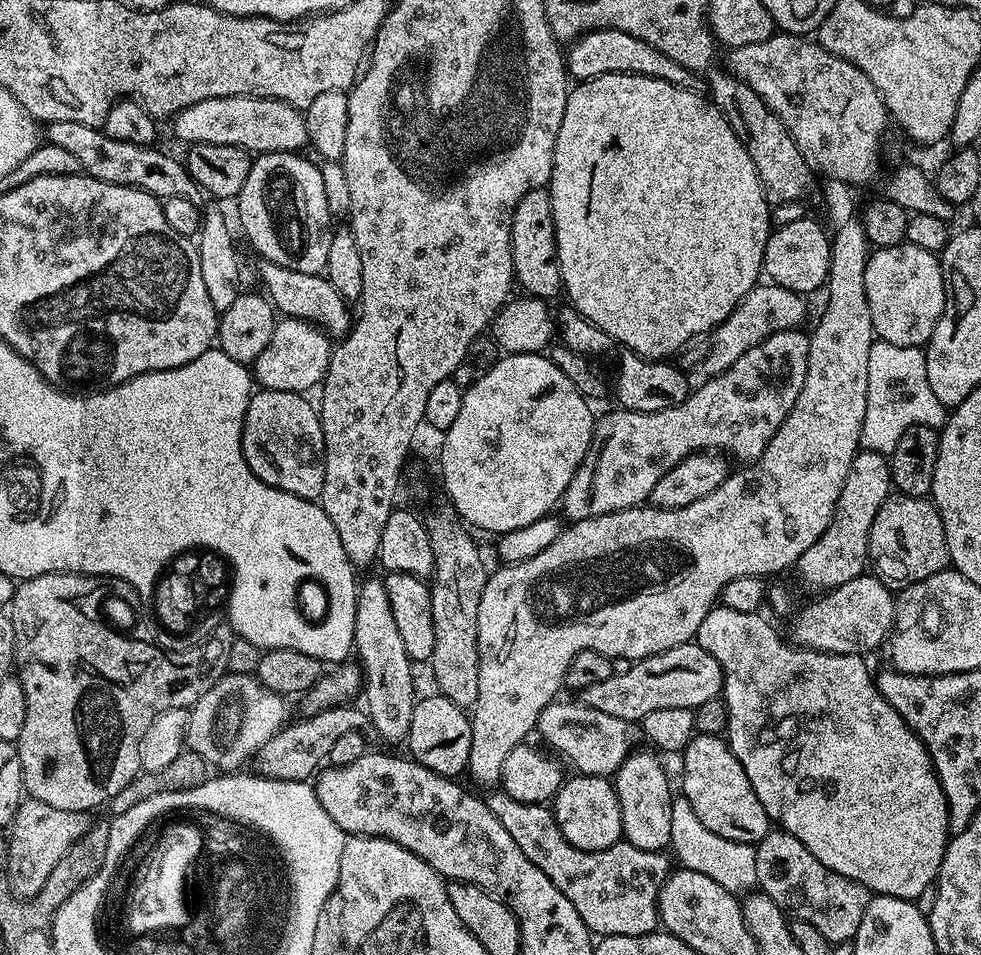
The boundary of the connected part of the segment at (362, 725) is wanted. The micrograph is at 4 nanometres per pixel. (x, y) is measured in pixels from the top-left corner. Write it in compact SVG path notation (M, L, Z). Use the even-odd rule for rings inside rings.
M356 706L322 710L313 716L300 718L297 724L292 722L281 728L280 732L274 734L274 738L270 738L266 746L262 746L256 753L255 771L270 780L308 780L317 771L316 763L328 757L330 746L334 746L341 734L364 732L369 727L367 711L352 707Z

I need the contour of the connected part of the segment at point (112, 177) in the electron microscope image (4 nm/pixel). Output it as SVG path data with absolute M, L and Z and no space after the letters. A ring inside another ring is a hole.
M53 120L47 125L46 140L60 152L73 156L80 163L79 171L95 180L121 184L127 188L142 188L161 201L166 198L190 198L190 202L203 205L205 192L188 173L187 167L172 156L159 152L156 146L138 146L132 142L118 142L104 133L103 127L86 126L82 122Z

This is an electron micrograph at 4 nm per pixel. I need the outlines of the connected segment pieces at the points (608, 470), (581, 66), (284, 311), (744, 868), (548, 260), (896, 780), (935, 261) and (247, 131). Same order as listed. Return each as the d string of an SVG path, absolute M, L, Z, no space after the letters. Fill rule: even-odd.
M791 328L778 334L770 334L758 346L746 350L730 370L717 376L709 376L700 389L689 391L681 404L660 406L657 412L625 412L615 410L595 421L590 446L586 458L574 470L570 486L566 486L562 497L562 516L565 521L575 522L586 518L598 518L602 514L621 512L627 508L643 505L649 499L651 490L668 470L678 466L682 458L693 456L696 452L715 450L721 454L730 454L733 461L751 462L757 460L766 450L770 438L778 434L778 426L794 410L798 394L802 394L802 382L806 382L806 362L810 358L809 333Z
M595 28L593 32L585 32L583 36L571 41L566 52L566 67L573 81L589 80L602 74L630 74L631 76L649 76L676 84L679 88L691 88L694 92L703 93L706 80L703 75L690 71L686 66L674 62L658 46L650 46L650 42L642 42L642 38L634 38L634 34L626 34L617 28Z
M264 260L261 265L260 280L265 288L263 291L281 317L306 320L332 338L343 338L348 335L354 323L353 309L352 312L348 309L351 308L349 301L345 300L342 294L338 294L338 290L334 290L327 276L318 272L302 274L298 270L283 268L269 260Z
M683 796L673 797L670 816L670 848L680 864L696 873L704 874L737 896L750 892L757 885L757 852L755 845L733 842L719 838L707 830L694 814L689 800Z
M547 187L530 190L512 215L512 275L515 283L519 287L521 284L523 291L537 300L548 302L551 296L561 295L564 283L556 257L552 193Z
M713 606L706 618L702 618L702 626L698 626L695 638L702 649L718 660L724 672L722 699L724 709L728 712L726 739L738 762L742 762L742 770L746 770L746 778L750 778L750 786L754 786L754 794L758 794L758 802L762 802L769 821L798 838L798 842L802 842L802 846L806 846L806 850L810 850L810 854L814 854L814 858L818 858L822 866L846 878L854 878L854 882L862 882L869 893L919 901L919 896L935 885L950 839L946 794L936 776L926 746L916 737L916 731L906 726L902 714L898 714L898 710L894 710L894 706L890 706L890 702L882 698L875 686L873 673L868 673L868 660L863 655L816 652L814 649L799 648L788 642L784 644L783 638L760 615L759 611L743 612Z
M907 242L876 248L866 266L866 302L870 302L872 331L879 339L907 348L927 345L946 303L941 257Z
M227 96L226 98L206 98L202 102L194 102L194 106L183 108L177 112L174 117L176 123L176 136L180 140L185 140L185 145L191 146L194 144L217 144L218 146L238 146L253 154L263 154L265 152L295 152L299 153L303 144L309 143L308 127L304 121L305 113L301 109L296 108L292 104L286 103L284 100L269 100L266 96Z

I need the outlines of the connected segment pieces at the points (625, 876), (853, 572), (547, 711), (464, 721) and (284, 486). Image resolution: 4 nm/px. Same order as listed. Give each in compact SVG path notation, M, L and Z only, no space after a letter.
M492 790L486 796L488 809L506 826L506 834L518 842L518 850L570 898L574 910L582 914L589 932L597 937L605 936L644 936L657 931L660 924L658 898L660 888L668 880L669 853L638 850L638 846L621 842L601 852L578 850L558 830L551 807L542 804L527 804L510 798L502 790Z
M865 448L857 452L850 466L850 474L846 474L846 482L842 486L842 494L838 498L838 506L834 510L830 526L826 526L822 538L818 538L818 542L814 542L814 546L810 546L810 550L806 550L806 554L802 554L802 558L794 565L794 572L800 575L800 580L806 587L813 588L816 594L823 594L845 585L850 579L865 575L870 564L868 558L870 526L874 526L874 518L882 502L888 499L892 491L892 470L887 457L883 453Z
M557 698L544 707L536 723L536 732L553 753L559 754L565 761L568 759L576 767L573 769L582 776L615 777L624 759L632 755L637 747L636 736L638 740L635 723L602 714L602 710L594 710L583 702L576 701L575 704L563 698Z
M433 694L425 698L417 699L414 706L414 718L410 718L410 730L406 748L409 748L411 759L416 760L422 766L426 766L430 771L438 773L440 776L449 778L459 777L459 772L463 773L468 767L470 758L470 734L472 733L472 722L469 713L460 708L450 698L439 694Z
M260 388L248 399L242 450L250 470L262 482L298 498L319 501L324 485L324 435L320 413L307 395Z

